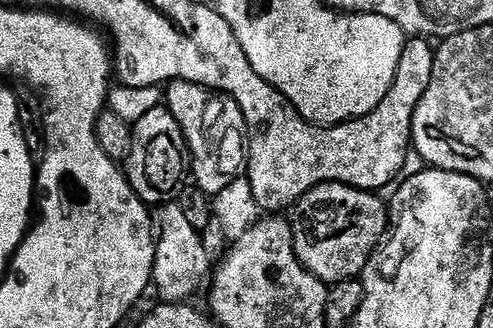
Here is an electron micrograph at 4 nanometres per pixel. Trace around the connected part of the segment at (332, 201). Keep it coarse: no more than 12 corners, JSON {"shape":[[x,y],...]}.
{"shape":[[320,184],[292,245],[329,286],[359,277],[390,212],[376,192]]}

